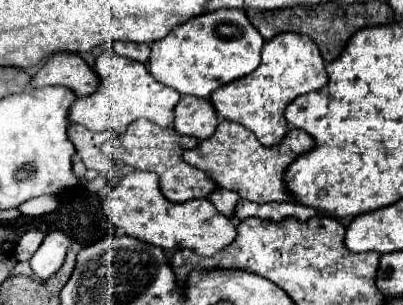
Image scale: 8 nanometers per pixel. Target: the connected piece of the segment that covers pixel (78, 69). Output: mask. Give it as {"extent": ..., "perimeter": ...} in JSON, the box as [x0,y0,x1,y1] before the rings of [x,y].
{"extent":[31,54,99,96],"perimeter":[[[55,54],[45,66],[31,78],[31,88],[43,86],[65,86],[75,96],[87,96],[95,92],[99,80],[95,78],[91,66],[79,54]]]}

